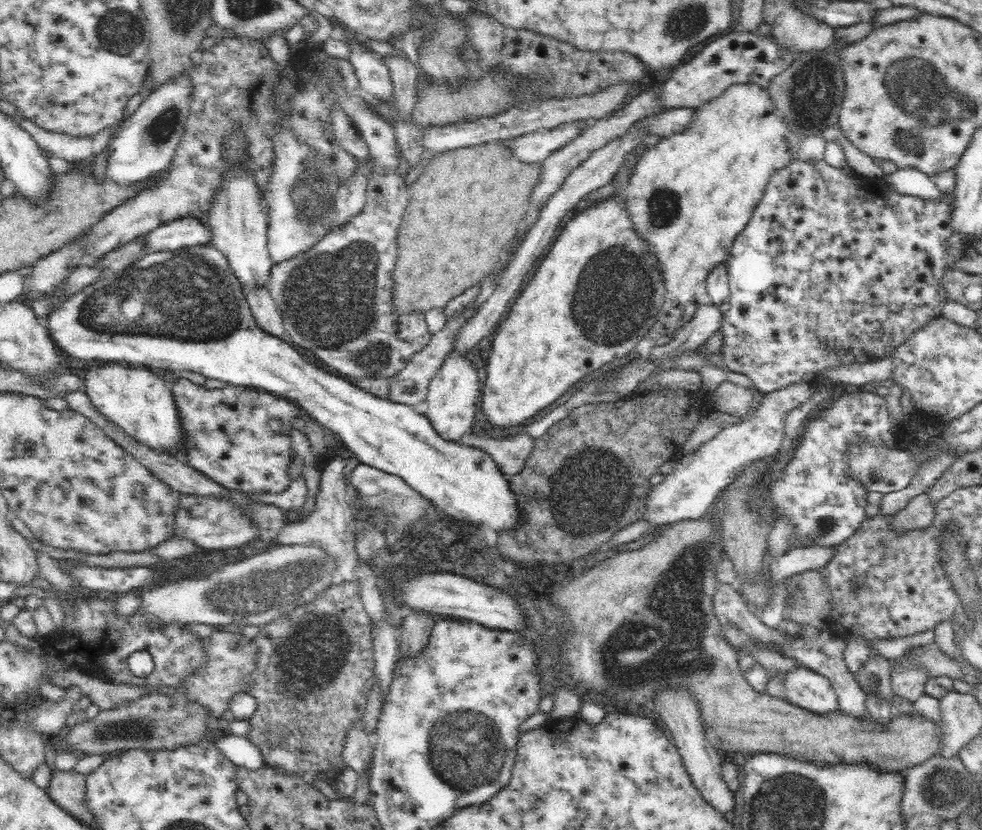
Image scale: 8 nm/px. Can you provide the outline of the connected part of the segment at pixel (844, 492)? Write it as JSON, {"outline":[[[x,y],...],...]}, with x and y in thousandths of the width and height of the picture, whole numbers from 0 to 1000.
{"outline":[[[885,471],[857,476],[843,494],[821,508],[820,523],[810,536],[808,553],[801,559],[795,578],[788,581],[784,593],[785,606],[790,612],[789,616],[799,614],[801,619],[808,622],[808,628],[812,631],[812,641],[809,646],[813,648],[822,646],[826,653],[831,655],[841,655],[843,658],[845,655],[856,655],[871,642],[878,628],[883,625],[882,616],[880,616],[883,610],[881,602],[883,593],[864,572],[864,558],[862,558],[862,551],[859,551],[859,537],[868,525],[872,528],[870,523],[881,523],[883,528],[887,528],[890,533],[895,533],[900,537],[908,537],[915,519],[909,514],[907,508],[900,478]]]}

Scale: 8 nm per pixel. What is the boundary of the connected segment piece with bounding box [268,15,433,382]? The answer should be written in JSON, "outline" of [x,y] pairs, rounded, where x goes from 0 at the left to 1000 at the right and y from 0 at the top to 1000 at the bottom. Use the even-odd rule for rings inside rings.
{"outline":[[[324,18],[325,35],[312,51],[316,73],[324,81],[324,93],[328,106],[324,111],[335,111],[350,135],[359,142],[364,149],[364,159],[370,164],[376,183],[385,192],[384,206],[378,217],[371,251],[348,267],[335,280],[323,295],[315,302],[303,307],[299,313],[289,318],[279,319],[274,331],[274,345],[277,358],[281,361],[284,377],[288,383],[290,404],[296,413],[314,422],[322,429],[335,449],[350,454],[358,460],[367,457],[399,457],[405,453],[420,434],[424,424],[428,424],[438,413],[440,401],[434,389],[430,373],[418,371],[415,376],[406,376],[401,365],[401,318],[403,318],[403,284],[413,258],[415,248],[415,224],[410,213],[404,208],[406,199],[401,192],[401,171],[403,157],[393,146],[375,136],[371,125],[377,123],[381,114],[370,107],[366,100],[363,104],[352,104],[348,88],[335,75],[328,71],[328,58],[331,48],[341,42],[336,25]]]}

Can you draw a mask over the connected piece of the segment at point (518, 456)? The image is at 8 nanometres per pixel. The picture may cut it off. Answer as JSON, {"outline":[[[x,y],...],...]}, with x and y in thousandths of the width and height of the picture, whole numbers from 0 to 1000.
{"outline":[[[527,523],[527,525],[513,525],[513,528],[489,528],[489,525],[479,525],[473,528],[475,537],[483,537],[493,542],[498,547],[511,575],[516,580],[520,573],[532,566],[536,551],[542,545],[543,528],[538,523]]]}

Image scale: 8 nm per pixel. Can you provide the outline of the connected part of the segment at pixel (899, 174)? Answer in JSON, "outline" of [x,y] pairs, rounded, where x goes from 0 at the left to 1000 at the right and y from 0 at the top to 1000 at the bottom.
{"outline":[[[915,202],[903,212],[908,227],[919,234],[938,236],[939,239],[953,239],[957,230],[951,222],[948,211],[933,202]]]}

